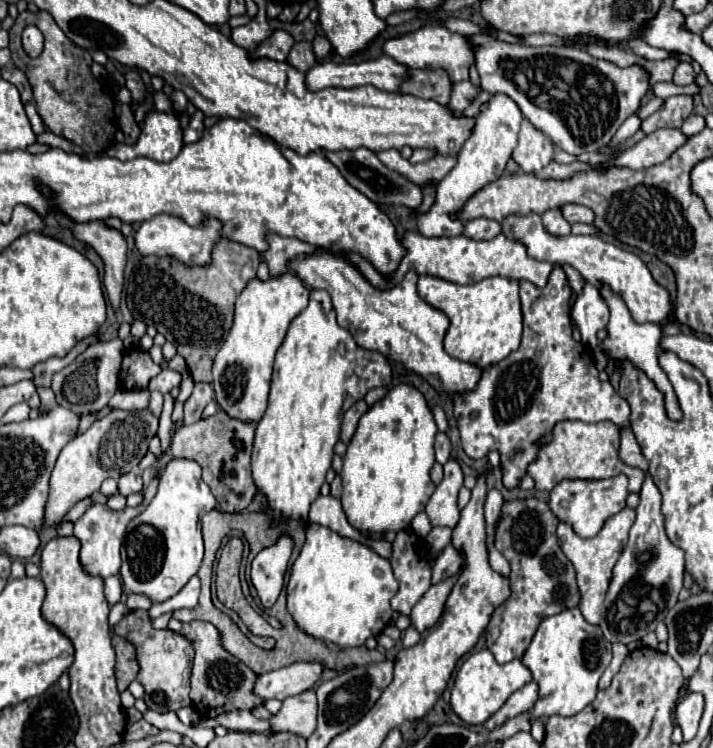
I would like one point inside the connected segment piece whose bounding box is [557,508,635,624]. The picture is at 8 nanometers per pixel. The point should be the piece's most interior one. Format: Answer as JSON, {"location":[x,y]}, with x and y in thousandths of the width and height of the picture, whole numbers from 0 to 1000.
{"location":[832,746]}

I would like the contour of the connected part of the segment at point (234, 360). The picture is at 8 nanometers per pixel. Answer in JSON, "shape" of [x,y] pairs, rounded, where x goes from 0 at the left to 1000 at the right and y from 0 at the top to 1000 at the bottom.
{"shape":[[[397,366],[366,377],[352,374],[330,404],[330,428],[313,463],[299,484],[299,521],[307,545],[330,561],[355,567],[374,548],[377,511],[383,500],[383,479],[394,463],[411,425],[431,412],[433,385],[414,369]]]}

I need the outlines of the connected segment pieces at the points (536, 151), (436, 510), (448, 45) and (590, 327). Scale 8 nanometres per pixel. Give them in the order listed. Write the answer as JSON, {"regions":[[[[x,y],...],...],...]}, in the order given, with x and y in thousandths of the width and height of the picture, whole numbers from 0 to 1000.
{"regions":[[[[739,158],[731,166],[728,193],[719,201],[719,214],[734,230],[756,230],[776,214],[778,195],[756,171],[750,171]]],[[[638,615],[624,620],[624,639],[607,658],[604,668],[599,671],[596,687],[604,695],[604,703],[630,703],[638,706],[644,698],[644,679],[641,679],[641,658],[649,650],[649,631]]],[[[593,35],[582,43],[565,45],[560,51],[548,51],[537,59],[537,70],[571,91],[602,91],[602,94],[624,91],[635,110],[655,107],[658,104],[658,88],[663,86],[663,67],[658,64],[655,51],[647,45],[630,43],[621,35]]],[[[820,380],[818,388],[809,393],[798,422],[804,436],[815,444],[818,460],[837,465],[840,463],[837,444],[849,439],[854,430],[854,412],[840,385],[835,385],[832,380]]]]}

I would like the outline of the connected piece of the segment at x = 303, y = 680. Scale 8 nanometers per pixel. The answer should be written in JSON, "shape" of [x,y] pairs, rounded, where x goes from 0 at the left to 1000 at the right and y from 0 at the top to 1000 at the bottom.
{"shape":[[[417,885],[374,901],[366,901],[358,912],[358,928],[374,939],[380,933],[400,936],[433,922],[450,904],[453,890],[447,885]]]}

